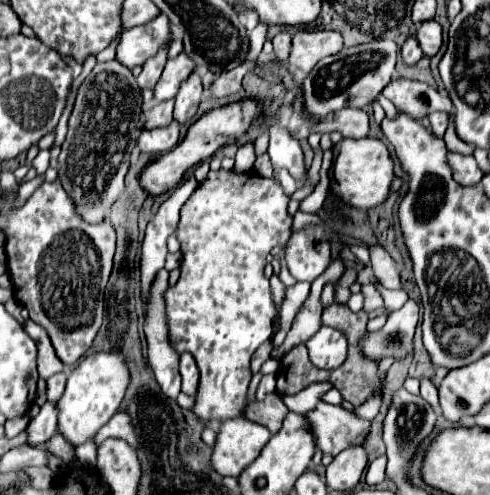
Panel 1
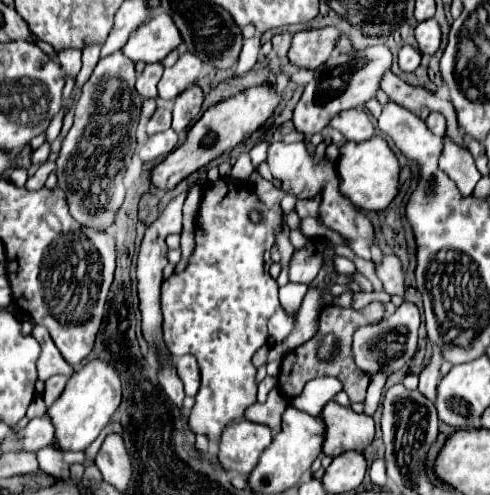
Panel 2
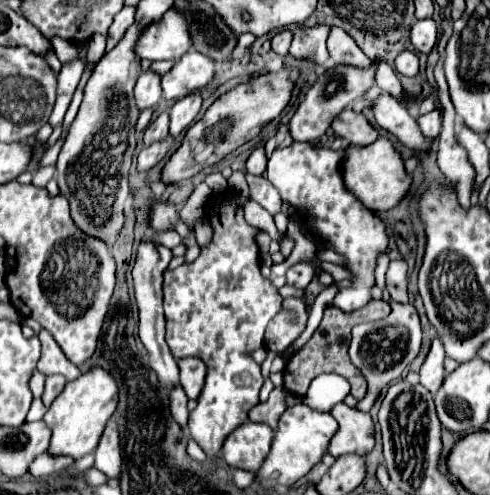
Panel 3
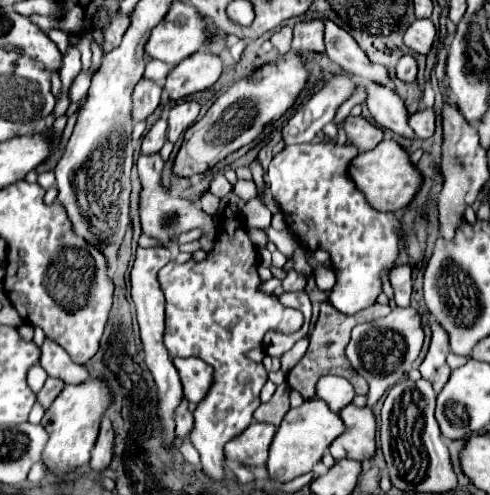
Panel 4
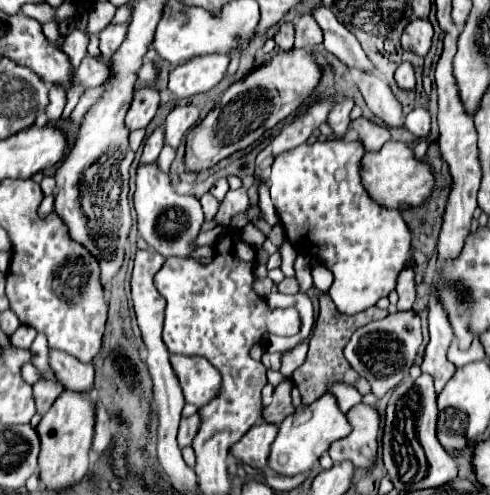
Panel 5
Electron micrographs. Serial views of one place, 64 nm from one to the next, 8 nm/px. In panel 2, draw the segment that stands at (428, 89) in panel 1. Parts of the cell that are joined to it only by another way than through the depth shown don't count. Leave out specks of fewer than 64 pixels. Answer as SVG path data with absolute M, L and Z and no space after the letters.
M388 70L382 76L380 89L388 94L388 98L392 102L398 102L400 106L408 108L410 112L418 114L422 108L430 108L434 112L442 112L446 118L446 134L448 138L454 144L466 148L466 142L464 142L462 134L458 134L457 117L452 102L436 98L436 94L432 94L424 86L410 86L410 84L406 84L404 80L400 80L391 70Z

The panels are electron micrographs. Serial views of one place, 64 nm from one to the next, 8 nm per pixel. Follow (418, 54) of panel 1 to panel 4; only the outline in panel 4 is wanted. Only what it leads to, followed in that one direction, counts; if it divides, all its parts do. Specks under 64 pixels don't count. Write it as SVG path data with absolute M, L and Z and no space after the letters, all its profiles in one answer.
M404 54L398 64L396 64L396 76L404 82L414 82L416 80L416 72L418 72L418 66L416 66L416 60L410 56L410 54Z

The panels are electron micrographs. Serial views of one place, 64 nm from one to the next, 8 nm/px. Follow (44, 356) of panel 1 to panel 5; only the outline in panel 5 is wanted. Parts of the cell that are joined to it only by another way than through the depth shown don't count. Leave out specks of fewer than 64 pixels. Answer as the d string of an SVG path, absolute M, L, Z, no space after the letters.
M50 350L50 368L56 376L56 380L60 380L64 384L64 388L70 390L84 390L90 392L94 388L94 366L92 364L84 364L80 360L76 360L74 356L62 352L62 350Z

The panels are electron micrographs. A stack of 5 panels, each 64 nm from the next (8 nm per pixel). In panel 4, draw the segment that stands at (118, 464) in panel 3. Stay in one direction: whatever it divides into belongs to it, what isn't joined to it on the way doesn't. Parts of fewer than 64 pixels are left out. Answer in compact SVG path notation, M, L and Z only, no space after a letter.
M104 418L102 426L100 426L98 442L92 450L92 460L90 460L92 470L106 470L114 456L112 450L114 450L114 428L112 428L112 422L108 418Z

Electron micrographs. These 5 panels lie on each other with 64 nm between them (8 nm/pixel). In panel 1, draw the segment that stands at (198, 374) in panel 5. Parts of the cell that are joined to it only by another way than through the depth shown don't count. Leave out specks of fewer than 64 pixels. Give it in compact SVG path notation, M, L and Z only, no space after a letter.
M188 352L180 354L180 374L182 374L182 392L194 396L198 390L198 366Z

